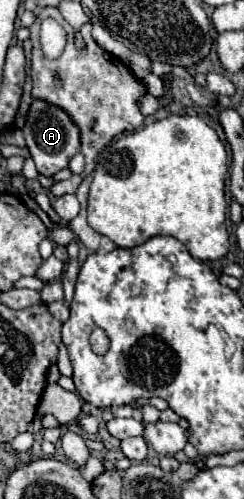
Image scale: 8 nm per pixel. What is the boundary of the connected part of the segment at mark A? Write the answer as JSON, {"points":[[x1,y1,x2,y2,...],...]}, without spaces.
{"points":[[36,99,32,103,30,113,28,113,28,121,26,121,22,131,24,131,26,147,28,147,34,163,36,163,36,169,44,175,54,175,60,169,68,167,68,161,80,151,78,127,70,121,70,117,62,109,48,105,46,101]]}

